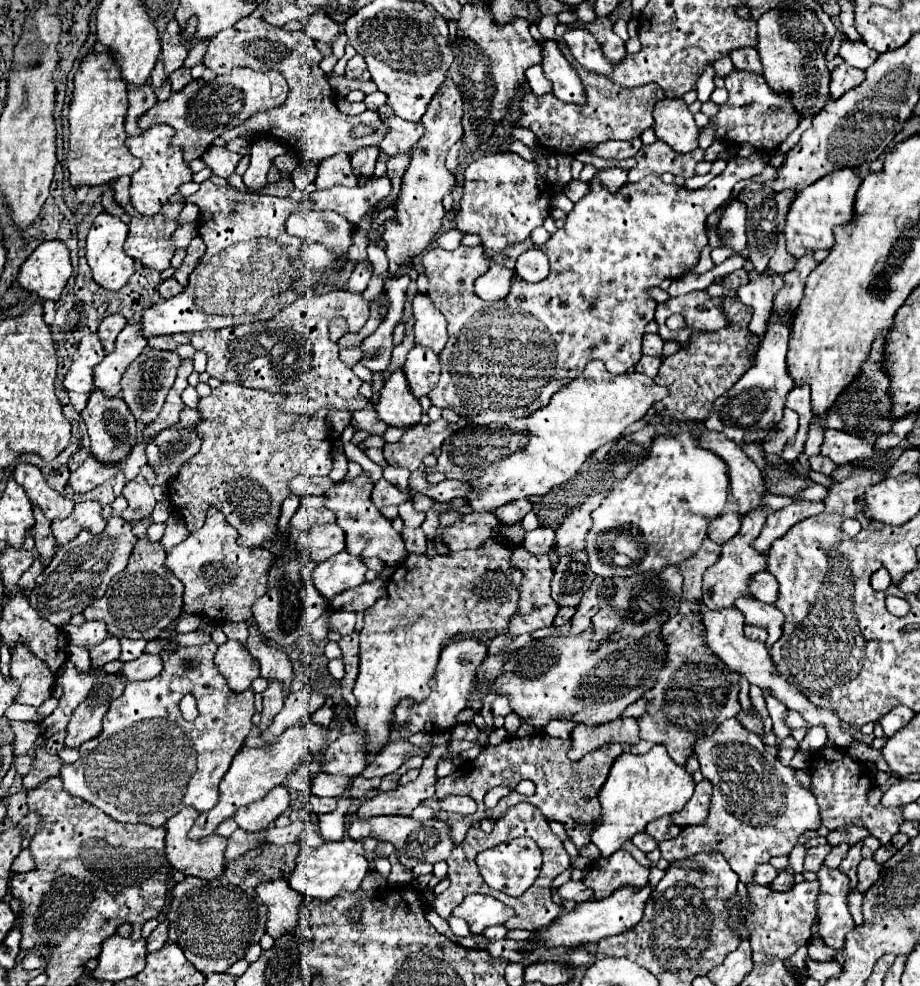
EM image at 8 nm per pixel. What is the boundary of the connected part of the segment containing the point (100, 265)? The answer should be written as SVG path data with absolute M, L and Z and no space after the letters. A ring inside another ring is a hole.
M102 212L94 218L94 224L86 236L86 260L92 268L92 278L106 290L120 290L134 274L134 260L122 248L126 234L128 234L128 226L120 218Z

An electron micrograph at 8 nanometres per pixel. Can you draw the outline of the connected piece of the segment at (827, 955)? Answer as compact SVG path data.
M818 936L808 942L808 950L810 950L810 958L816 960L816 962L828 962L828 960L832 960L834 954L836 954L836 950L830 948L830 946L826 946L824 940L818 938Z

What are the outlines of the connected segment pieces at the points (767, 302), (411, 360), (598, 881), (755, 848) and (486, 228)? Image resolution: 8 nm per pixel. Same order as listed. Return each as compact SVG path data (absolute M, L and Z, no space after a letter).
M750 272L750 282L738 290L738 298L752 306L752 322L750 330L758 336L766 332L766 324L772 312L772 298L774 294L782 288L782 278L778 274L768 274L768 272Z
M414 346L408 352L406 364L404 364L404 374L408 378L410 390L414 392L416 398L426 396L432 386L436 386L440 378L440 364L438 364L438 354L434 354L426 346Z
M618 850L606 860L598 860L592 864L584 884L594 890L594 898L600 900L612 894L620 886L646 886L648 884L648 868L638 864L628 852Z
M730 718L722 722L716 732L708 740L696 740L694 754L700 762L700 770L706 780L712 780L714 794L712 794L712 806L708 820L704 824L694 824L682 828L682 832L676 838L662 840L658 844L662 858L666 858L670 864L694 856L698 852L712 852L720 850L724 858L728 860L730 868L740 876L742 882L750 882L754 876L754 868L762 862L768 862L772 856L788 856L794 844L798 842L798 836L806 830L818 830L820 828L820 812L816 798L810 794L810 790L804 790L800 782L794 776L794 770L790 766L784 766L778 756L766 754L766 746L762 744L758 734L752 734L740 726L736 718Z
M514 152L482 156L468 164L464 172L464 194L460 210L454 214L454 228L482 238L484 256L492 260L506 246L520 244L530 232L550 216L551 187L538 176L538 164L524 160Z

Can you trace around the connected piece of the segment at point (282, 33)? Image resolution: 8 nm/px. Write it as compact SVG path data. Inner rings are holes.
M246 16L240 22L236 22L232 28L216 34L208 42L206 54L202 58L206 68L214 70L216 74L220 74L220 72L224 74L226 66L254 66L256 70L276 68L284 74L286 80L290 80L290 92L282 106L276 106L276 108L264 110L264 112L256 112L240 126L226 130L222 134L222 138L228 142L232 138L238 138L242 132L254 130L254 132L266 134L270 138L278 138L284 144L288 142L292 148L296 148L304 156L308 156L314 164L320 164L324 158L338 154L338 152L352 154L358 148L380 144L384 138L384 124L380 122L378 112L366 110L357 116L346 116L336 108L326 74L318 66L322 58L324 58L322 52L316 48L314 40L308 38L308 34L304 30L288 32L288 30L272 26L272 24L264 22L262 18L254 18L254 16ZM358 124L372 126L374 132L358 138L358 136L354 136L354 128Z

